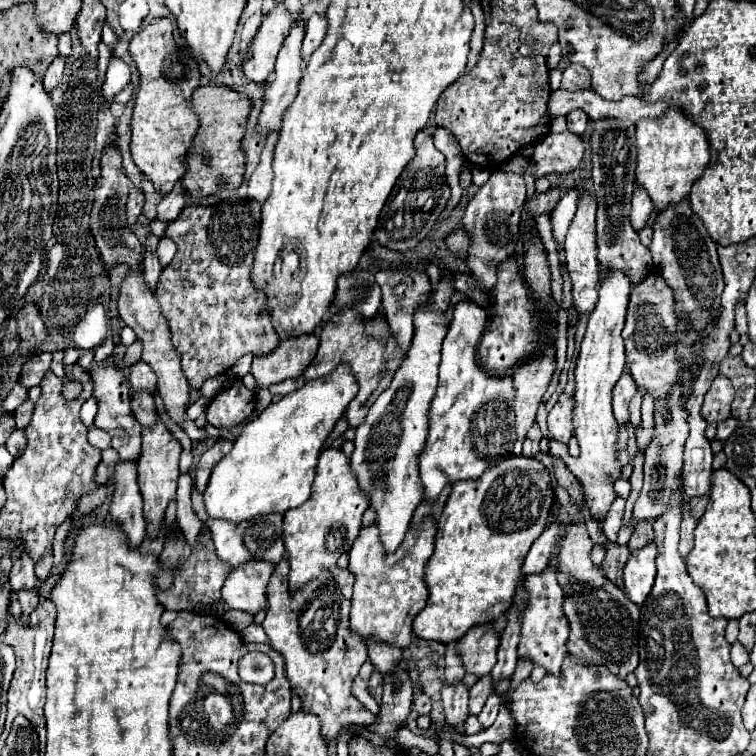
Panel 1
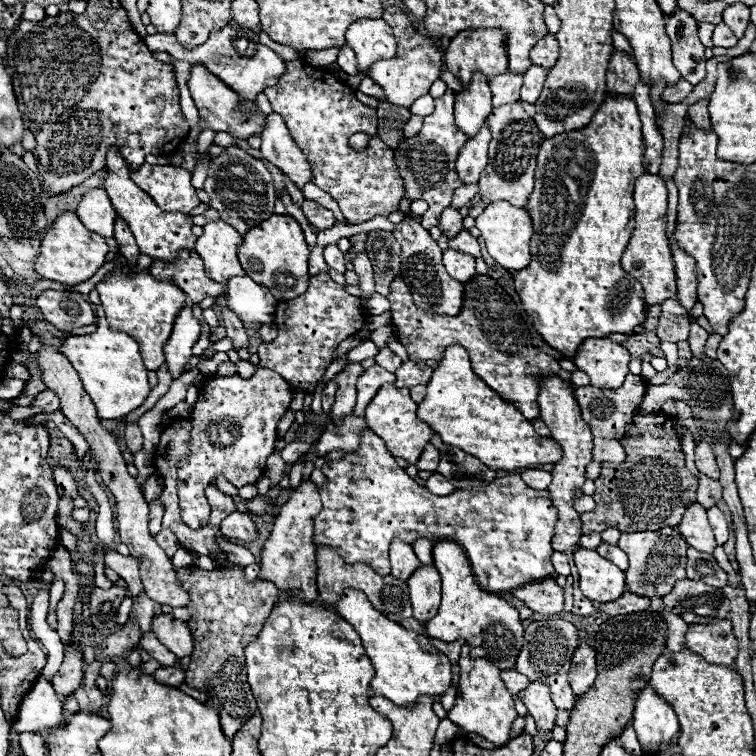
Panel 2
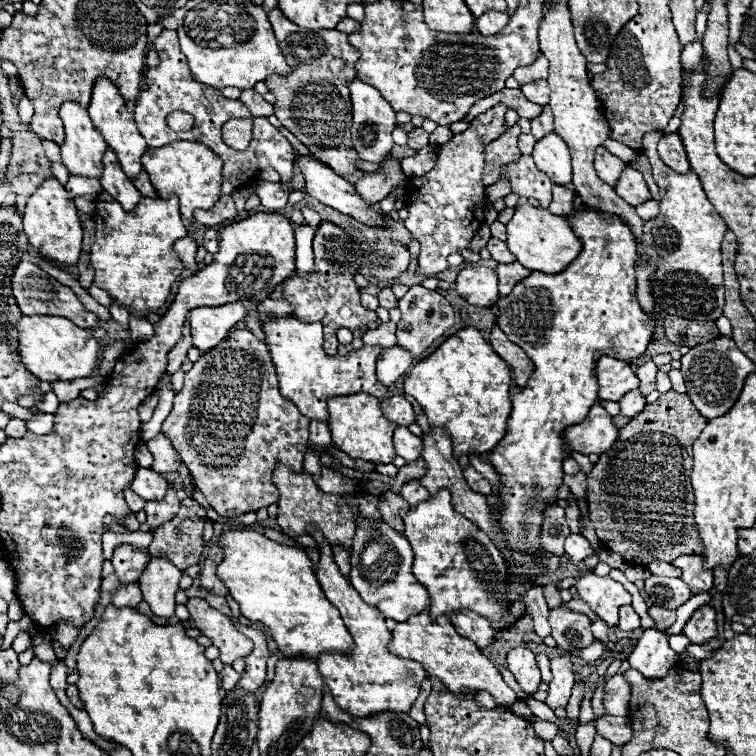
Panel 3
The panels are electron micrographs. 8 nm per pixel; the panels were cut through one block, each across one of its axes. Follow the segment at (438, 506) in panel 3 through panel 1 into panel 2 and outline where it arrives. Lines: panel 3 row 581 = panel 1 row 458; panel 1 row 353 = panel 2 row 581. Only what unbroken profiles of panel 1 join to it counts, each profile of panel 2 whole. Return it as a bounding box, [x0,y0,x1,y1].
[426,540,524,670]

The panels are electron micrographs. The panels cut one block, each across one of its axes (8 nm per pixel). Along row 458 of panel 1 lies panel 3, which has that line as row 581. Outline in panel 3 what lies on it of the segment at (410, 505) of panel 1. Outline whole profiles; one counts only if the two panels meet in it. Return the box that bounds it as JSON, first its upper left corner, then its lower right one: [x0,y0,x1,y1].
[350,518,430,622]

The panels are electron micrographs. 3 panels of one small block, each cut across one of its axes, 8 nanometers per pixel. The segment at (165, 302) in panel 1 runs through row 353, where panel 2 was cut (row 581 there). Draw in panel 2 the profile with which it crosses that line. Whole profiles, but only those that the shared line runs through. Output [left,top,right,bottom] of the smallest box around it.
[176,564,278,738]

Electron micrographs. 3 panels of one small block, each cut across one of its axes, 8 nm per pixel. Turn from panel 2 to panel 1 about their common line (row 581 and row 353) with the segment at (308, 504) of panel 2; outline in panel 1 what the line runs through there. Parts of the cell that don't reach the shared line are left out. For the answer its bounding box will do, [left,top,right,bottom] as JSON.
[252,334,318,388]

